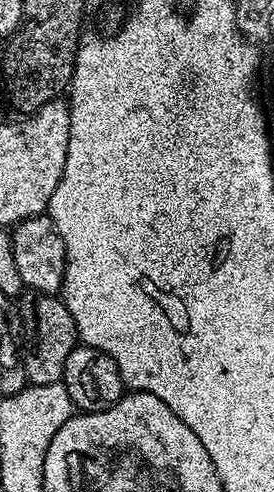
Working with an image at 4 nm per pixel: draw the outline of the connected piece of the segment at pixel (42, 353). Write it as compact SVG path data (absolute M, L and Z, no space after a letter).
M25 290L19 296L20 315L24 318L24 335L22 331L22 362L24 378L32 385L50 385L61 382L66 369L66 357L78 345L78 336L74 317L66 309L63 298L55 294Z

